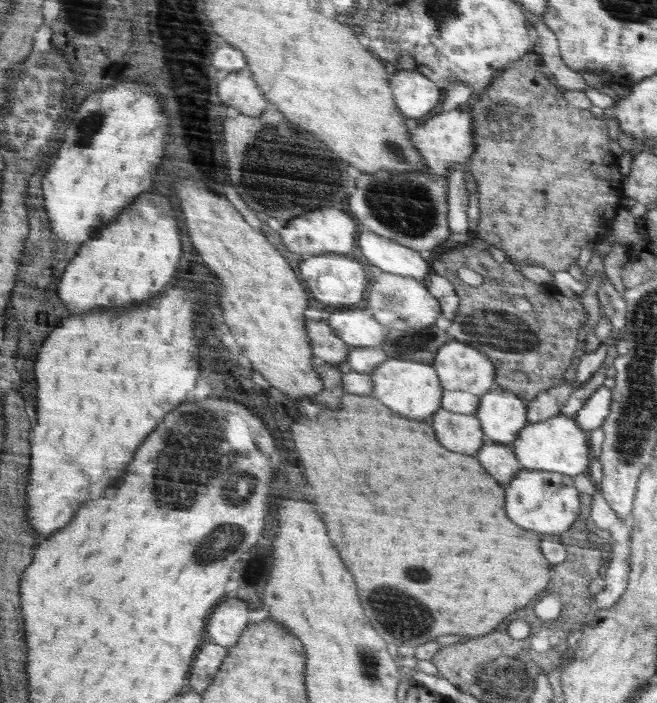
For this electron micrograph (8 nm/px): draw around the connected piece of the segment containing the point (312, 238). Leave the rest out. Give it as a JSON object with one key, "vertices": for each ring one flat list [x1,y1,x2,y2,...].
{"vertices":[[322,208,306,216,300,216,298,220,290,220,290,224,280,232,280,236,290,252,300,256,306,254,312,258,318,254,348,254,354,246,356,228,358,226,350,214,338,208]]}

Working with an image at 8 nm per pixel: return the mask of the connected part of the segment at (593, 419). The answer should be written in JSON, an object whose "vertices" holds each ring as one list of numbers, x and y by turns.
{"vertices":[[605,385,596,389,596,392,588,398,588,401,580,408,576,415,576,423,582,427,582,431,592,432,602,426,611,408,611,389]]}

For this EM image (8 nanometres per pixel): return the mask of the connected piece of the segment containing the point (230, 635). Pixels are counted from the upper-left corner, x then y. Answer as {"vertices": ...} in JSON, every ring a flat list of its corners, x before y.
{"vertices":[[227,598,210,616,208,638,214,644,221,644,224,648,232,648,238,642,242,631,248,624,248,606,238,598]]}

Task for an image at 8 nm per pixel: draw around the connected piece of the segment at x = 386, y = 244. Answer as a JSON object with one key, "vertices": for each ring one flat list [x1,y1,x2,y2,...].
{"vertices":[[374,232,358,236,358,248,370,265,384,273,408,276,422,282,422,278,428,277,430,272,428,262,416,250,396,242]]}

